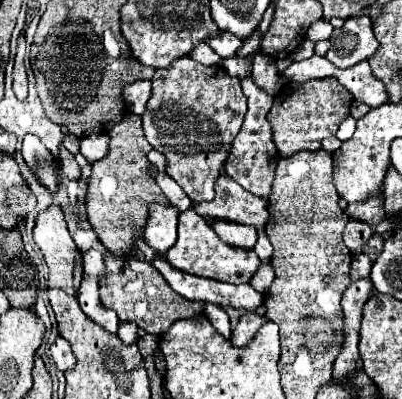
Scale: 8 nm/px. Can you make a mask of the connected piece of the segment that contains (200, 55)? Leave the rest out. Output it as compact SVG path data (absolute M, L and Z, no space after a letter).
M195 45L195 49L191 51L191 59L199 61L201 65L219 65L221 63L221 57L207 45Z

